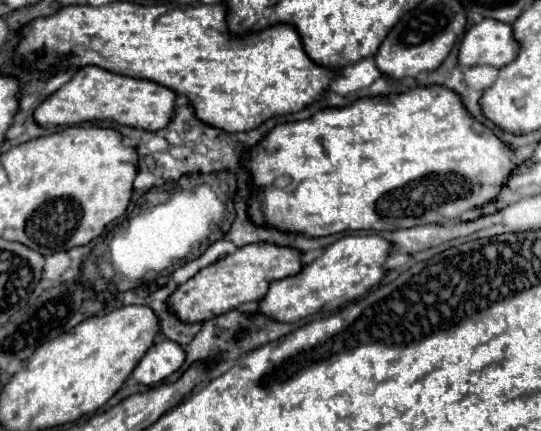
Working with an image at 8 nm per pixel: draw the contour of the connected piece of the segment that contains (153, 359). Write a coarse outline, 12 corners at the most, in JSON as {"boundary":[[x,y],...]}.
{"boundary":[[160,340],[142,356],[132,378],[156,386],[182,366],[180,344]]}

